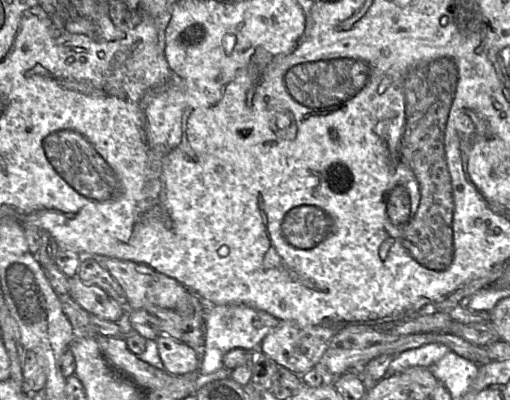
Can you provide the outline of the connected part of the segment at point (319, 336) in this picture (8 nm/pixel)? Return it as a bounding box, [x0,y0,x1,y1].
[257,320,336,376]

